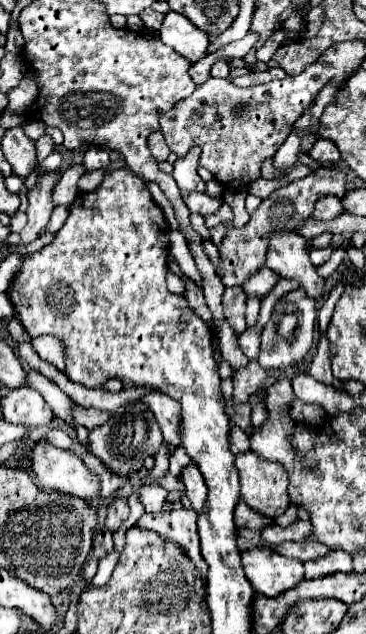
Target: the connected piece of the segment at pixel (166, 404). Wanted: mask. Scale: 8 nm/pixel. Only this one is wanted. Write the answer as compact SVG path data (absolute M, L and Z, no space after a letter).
M148 392L140 398L140 402L146 404L154 412L154 418L160 424L164 442L180 446L180 436L178 436L180 406L174 400L170 400L170 396L166 396L162 392Z

